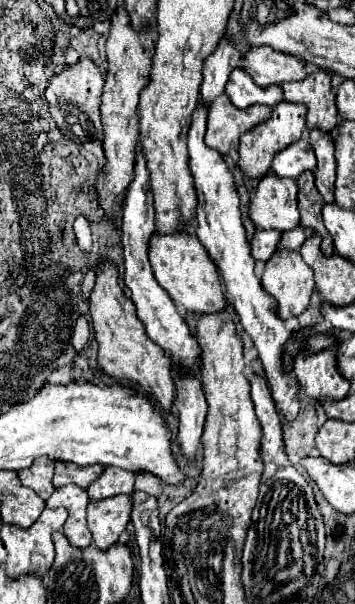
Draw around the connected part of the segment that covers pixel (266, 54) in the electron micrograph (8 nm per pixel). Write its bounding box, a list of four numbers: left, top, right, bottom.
[242,47,306,85]

